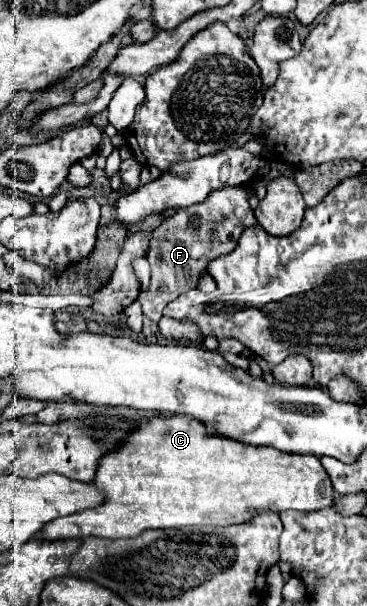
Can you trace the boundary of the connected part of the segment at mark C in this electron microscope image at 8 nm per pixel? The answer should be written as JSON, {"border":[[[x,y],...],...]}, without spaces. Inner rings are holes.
{"border":[[[183,414],[141,420],[123,448],[99,462],[95,486],[105,492],[101,506],[49,522],[39,538],[131,538],[149,528],[231,526],[265,508],[309,512],[329,508],[335,500],[317,456],[287,456],[275,448],[239,444],[209,434],[201,420]]]}

